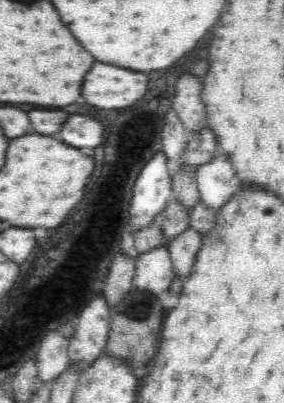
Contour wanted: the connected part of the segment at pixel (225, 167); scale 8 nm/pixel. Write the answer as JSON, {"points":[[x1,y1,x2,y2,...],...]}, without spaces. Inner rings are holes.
{"points":[[220,150,207,163,197,166,196,180,200,199,216,212,240,182,234,174,230,157]]}

